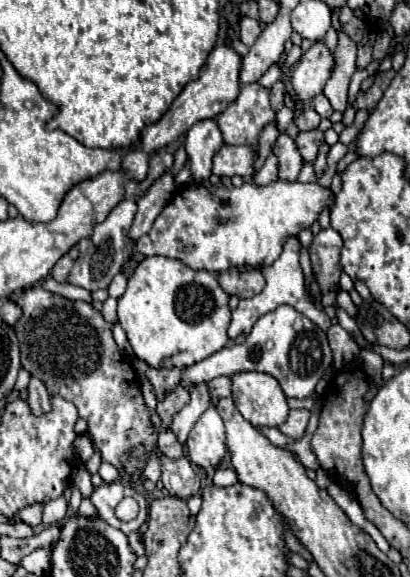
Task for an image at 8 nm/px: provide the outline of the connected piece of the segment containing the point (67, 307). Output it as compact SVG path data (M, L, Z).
M40 286L26 288L16 302L22 306L22 316L16 322L22 366L32 376L38 376L48 392L58 392L78 408L80 418L88 422L88 434L100 448L102 460L114 464L124 482L142 482L140 472L128 476L122 470L122 462L132 446L144 444L152 450L156 432L142 392L136 386L136 374L124 362L112 338L112 324L92 304L72 302Z

